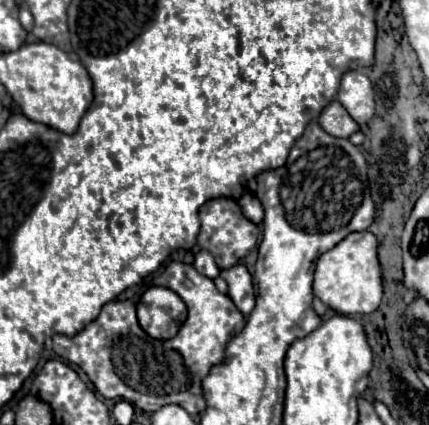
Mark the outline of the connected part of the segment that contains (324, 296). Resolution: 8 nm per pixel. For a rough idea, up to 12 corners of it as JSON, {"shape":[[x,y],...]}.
{"shape":[[375,236],[321,254],[313,294],[343,316],[383,298]]}

